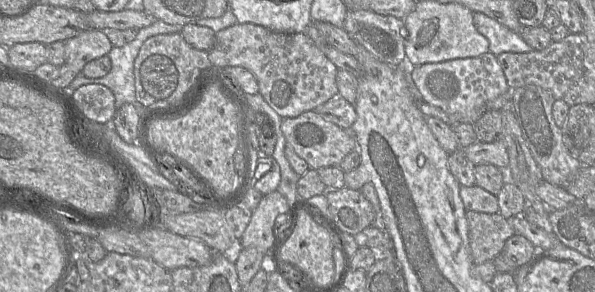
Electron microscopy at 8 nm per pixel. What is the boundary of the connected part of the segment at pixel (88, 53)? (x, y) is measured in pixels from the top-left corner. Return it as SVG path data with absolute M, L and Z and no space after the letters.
M94 28L84 30L64 43L65 62L76 74L81 73L91 60L108 55L113 47L105 32Z

